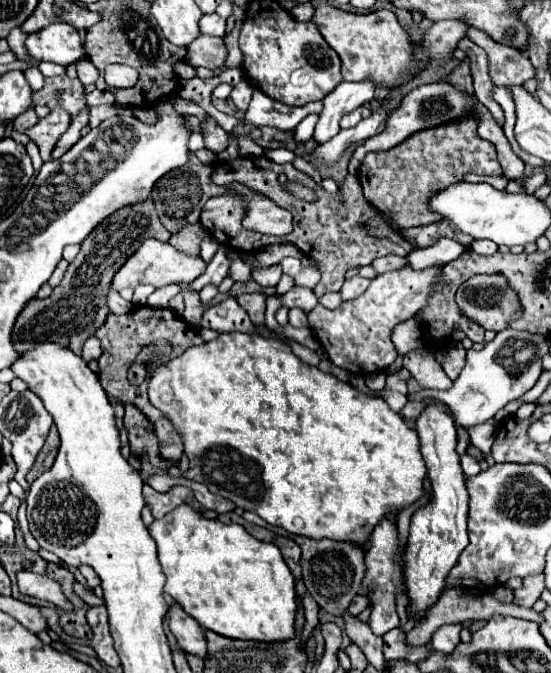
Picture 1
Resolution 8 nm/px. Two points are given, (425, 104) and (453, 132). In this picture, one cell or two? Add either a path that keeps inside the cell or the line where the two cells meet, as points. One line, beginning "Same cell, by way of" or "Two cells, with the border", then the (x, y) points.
Two cells, with the border (405, 140), (414, 135), (414, 133), (470, 118), (478, 120), (477, 132), (479, 136), (492, 143)

